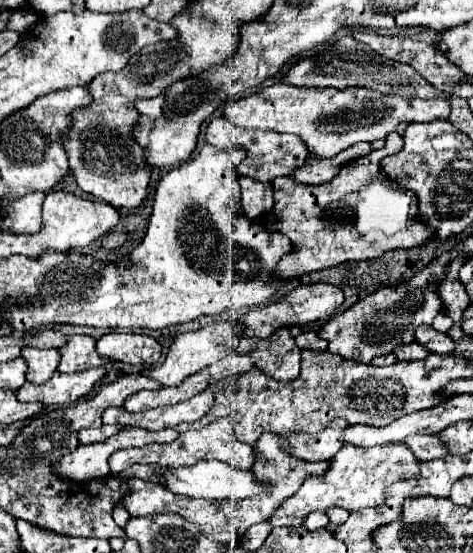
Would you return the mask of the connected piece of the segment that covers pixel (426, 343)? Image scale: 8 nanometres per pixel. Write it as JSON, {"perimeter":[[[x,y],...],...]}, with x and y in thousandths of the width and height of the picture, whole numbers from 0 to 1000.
{"perimeter":[[[892,586],[879,593],[879,618],[918,640],[956,640],[960,637],[960,615],[947,604],[934,604],[905,586]]]}

